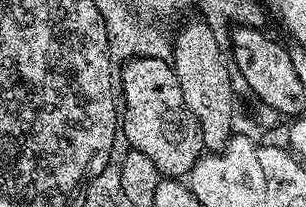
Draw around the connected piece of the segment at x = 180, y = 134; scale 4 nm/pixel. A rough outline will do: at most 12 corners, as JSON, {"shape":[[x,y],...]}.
{"shape":[[171,61],[118,74],[122,134],[161,176],[205,149]]}

